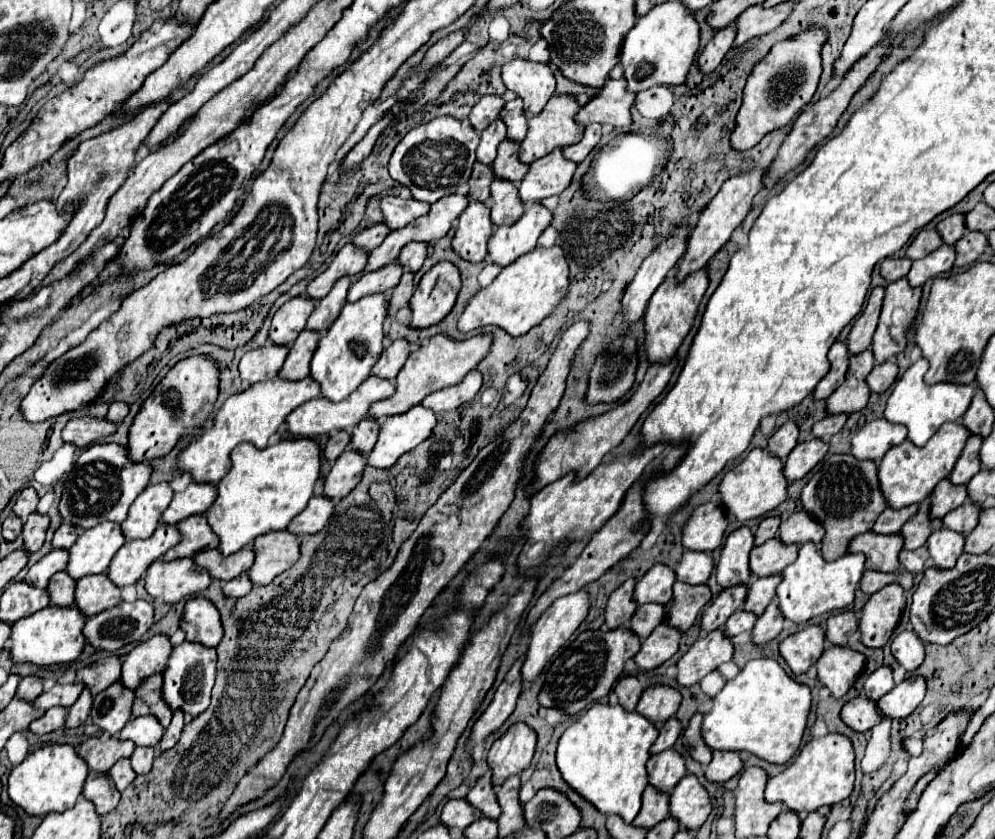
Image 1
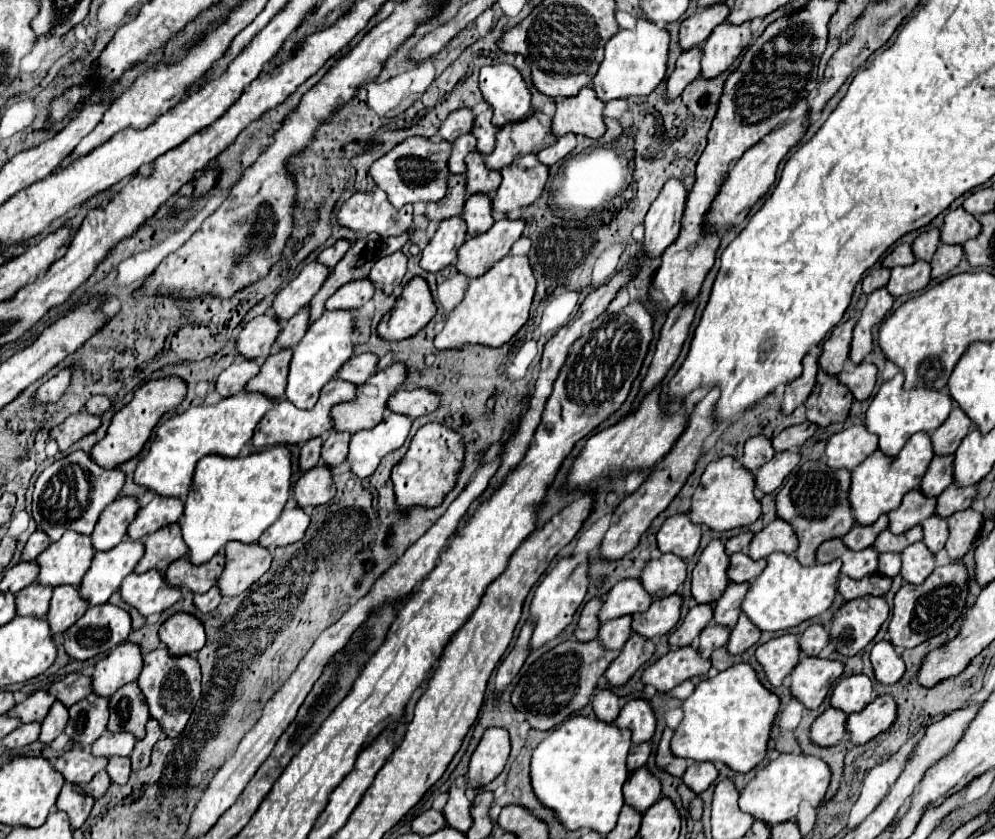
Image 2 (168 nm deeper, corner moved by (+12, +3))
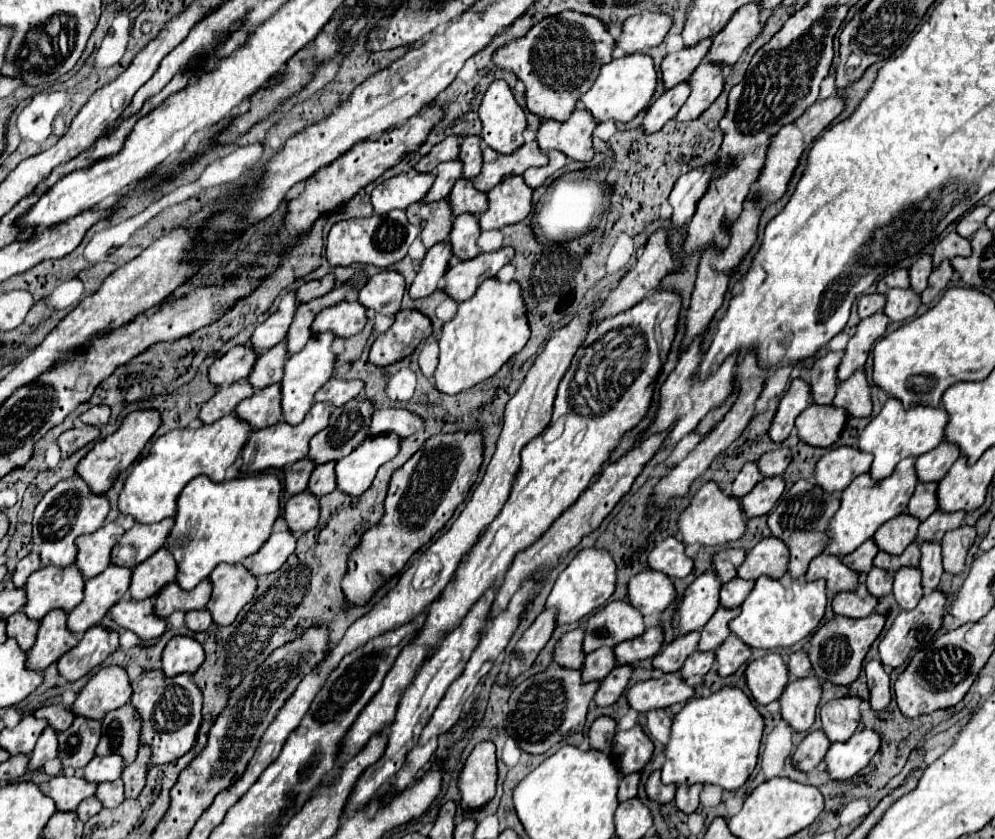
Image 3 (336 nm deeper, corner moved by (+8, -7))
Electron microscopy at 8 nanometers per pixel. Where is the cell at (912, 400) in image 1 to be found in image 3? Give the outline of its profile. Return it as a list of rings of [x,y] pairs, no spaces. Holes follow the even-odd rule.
[[[889,398],[881,412],[867,424],[867,428],[859,436],[859,448],[863,452],[871,452],[875,456],[871,464],[871,476],[875,480],[881,480],[885,476],[891,476],[893,468],[907,456],[921,456],[935,448],[941,442],[941,432],[945,432],[945,416],[943,408],[929,408],[929,406],[917,406],[905,410],[899,400]]]

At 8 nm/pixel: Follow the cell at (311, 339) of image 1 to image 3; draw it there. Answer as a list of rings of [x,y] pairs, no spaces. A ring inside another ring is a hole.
[[[279,384],[257,390],[251,398],[245,398],[237,408],[237,416],[247,420],[253,430],[281,422],[281,390]]]

